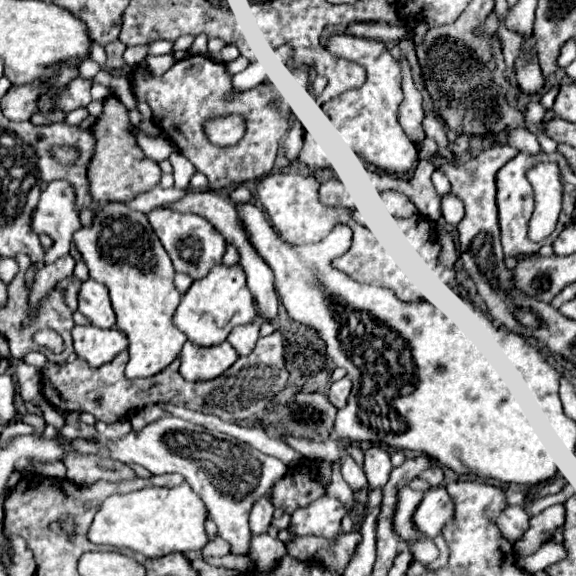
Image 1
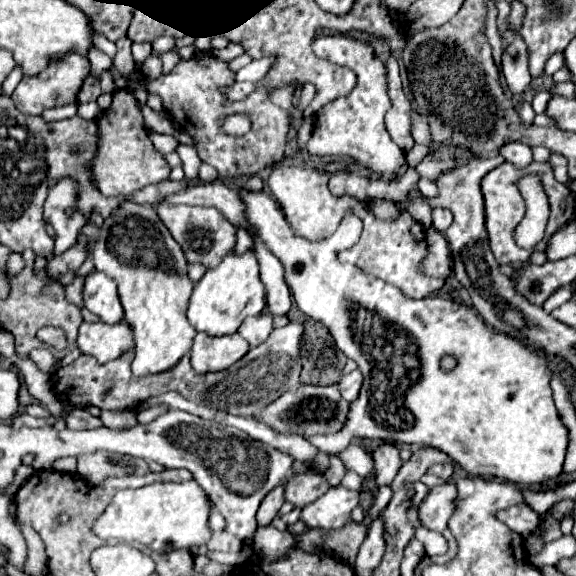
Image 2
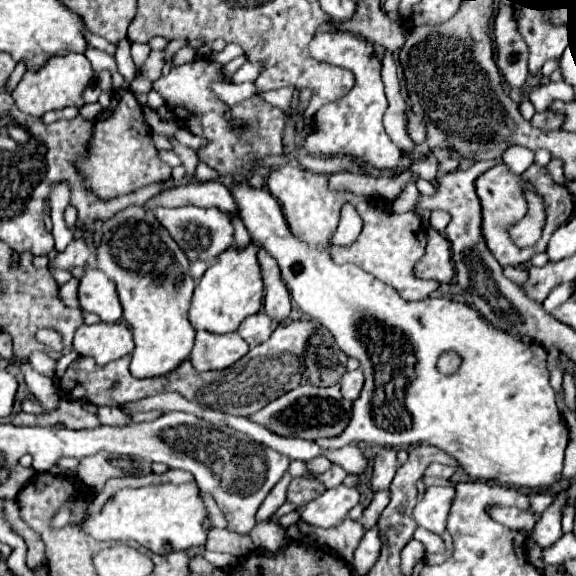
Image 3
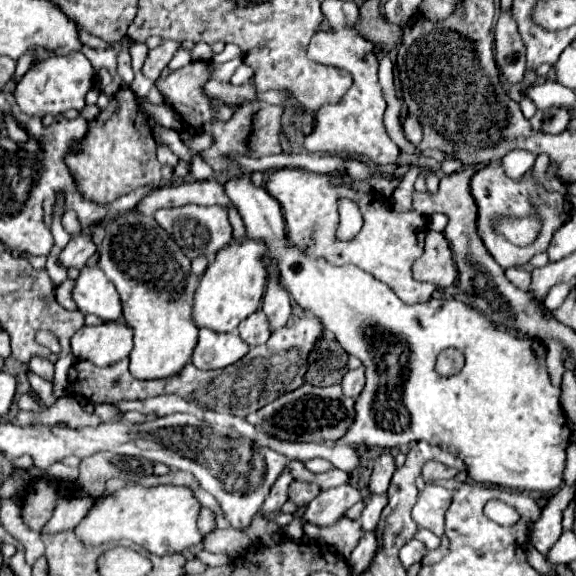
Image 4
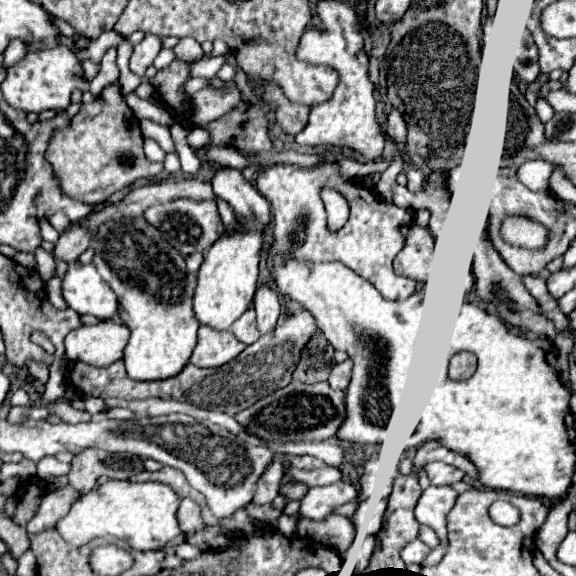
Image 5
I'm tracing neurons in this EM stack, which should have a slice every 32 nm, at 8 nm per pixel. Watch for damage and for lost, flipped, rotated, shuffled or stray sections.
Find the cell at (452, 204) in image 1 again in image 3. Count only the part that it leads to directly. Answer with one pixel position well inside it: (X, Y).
(440, 220)

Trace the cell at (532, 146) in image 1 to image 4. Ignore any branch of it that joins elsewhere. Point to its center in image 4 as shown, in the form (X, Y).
(518, 163)

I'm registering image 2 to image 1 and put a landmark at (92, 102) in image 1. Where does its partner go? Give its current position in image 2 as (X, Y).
(102, 95)

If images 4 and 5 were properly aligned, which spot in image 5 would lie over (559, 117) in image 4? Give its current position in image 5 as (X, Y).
(575, 122)

